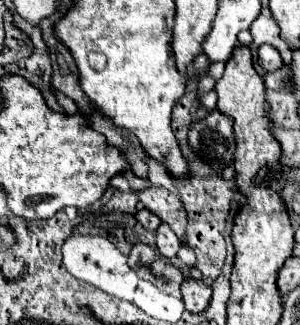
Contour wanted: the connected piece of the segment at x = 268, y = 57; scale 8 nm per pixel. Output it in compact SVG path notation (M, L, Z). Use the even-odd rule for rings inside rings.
M261 45L257 49L257 55L259 55L259 65L267 71L277 71L283 65L281 55L273 45Z

